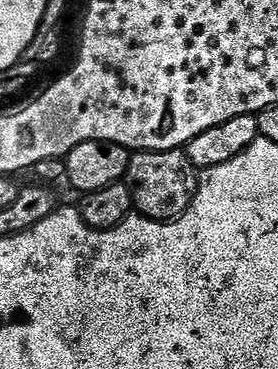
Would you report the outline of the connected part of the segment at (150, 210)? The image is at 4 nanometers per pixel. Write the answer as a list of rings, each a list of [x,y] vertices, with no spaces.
[[[184,150],[175,151],[139,151],[130,158],[129,168],[125,174],[124,182],[131,189],[133,206],[136,214],[145,215],[148,219],[159,219],[168,221],[177,219],[187,210],[197,192],[197,180],[199,178],[198,168],[185,155]]]

